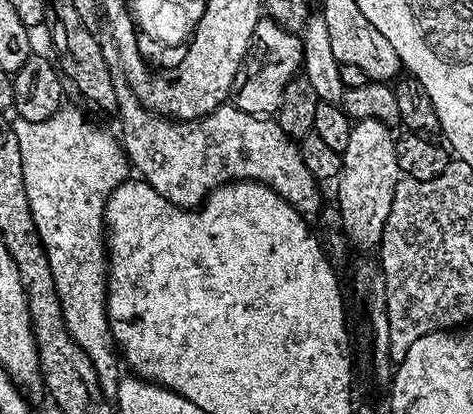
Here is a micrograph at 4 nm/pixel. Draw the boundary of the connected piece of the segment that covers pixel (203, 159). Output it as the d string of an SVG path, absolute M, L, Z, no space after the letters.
M114 75L113 81L117 99L115 116L121 119L119 139L132 171L175 206L196 209L209 199L219 184L228 184L234 180L257 180L260 184L274 188L306 218L313 218L320 210L322 185L311 174L311 170L307 170L298 141L283 134L276 119L252 116L239 110L236 104L226 102L211 114L200 116L197 120L170 120L168 116L158 116L156 112L144 108L139 98L129 89L124 76Z

